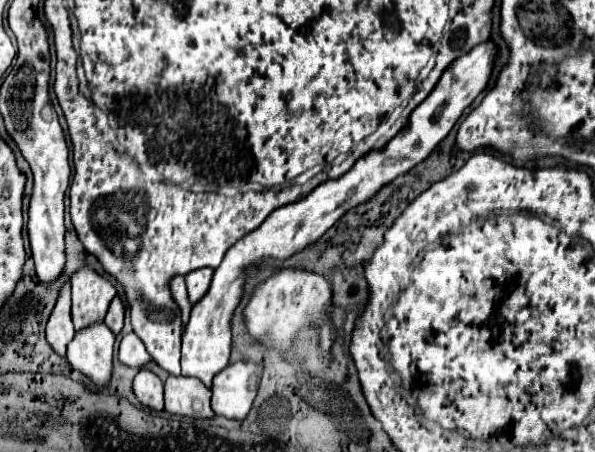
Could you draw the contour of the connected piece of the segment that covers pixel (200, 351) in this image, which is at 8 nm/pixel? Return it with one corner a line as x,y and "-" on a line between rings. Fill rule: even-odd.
485,42
475,46
469,54
457,58
449,64
447,72
443,72
441,80
433,88
433,92
421,102
409,116
409,124
393,136
385,148
371,150
361,156
349,172
345,172
337,180
325,180
319,184
309,196
299,202
285,204
285,208
277,208
277,212
269,214
267,220
255,232
243,236
233,248
225,254
221,266
213,274
213,282
209,292
193,306
191,320
183,334
183,350
181,350
181,376
199,378
207,388
213,386
213,378
221,372
229,362
231,350
231,328
229,318
237,308
243,294
243,268
247,264
257,262
261,256
275,256
279,260
303,250
307,244
317,242
345,212
373,198
385,184
393,182
397,176
407,174
413,166
425,160
433,152
433,148
451,132
463,110
479,96
479,92
487,86
491,68
495,58
495,46

